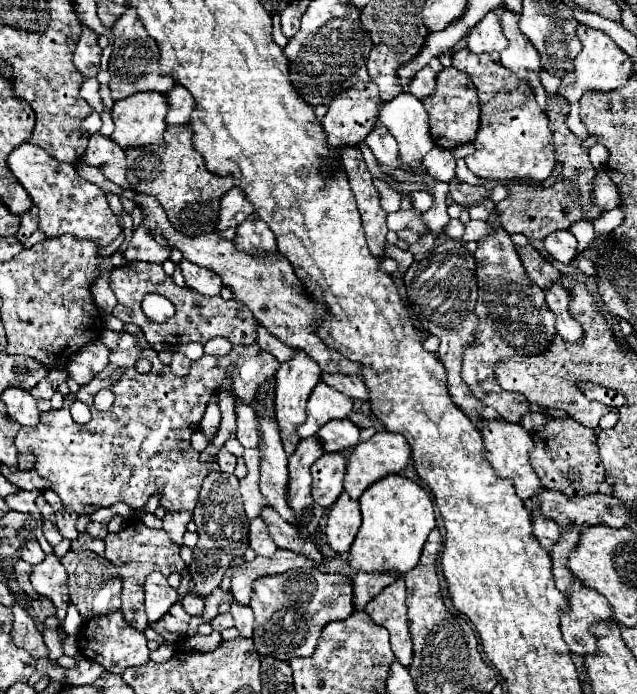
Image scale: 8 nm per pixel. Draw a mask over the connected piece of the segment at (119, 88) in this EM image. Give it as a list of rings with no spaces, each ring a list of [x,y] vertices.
[[[128,7],[128,11],[118,19],[118,23],[110,29],[110,35],[116,35],[114,39],[114,51],[110,57],[110,89],[112,89],[112,99],[124,99],[130,97],[138,91],[158,91],[166,93],[170,91],[176,83],[168,75],[160,75],[160,53],[158,45],[154,39],[148,37],[146,29],[142,27],[136,11]]]

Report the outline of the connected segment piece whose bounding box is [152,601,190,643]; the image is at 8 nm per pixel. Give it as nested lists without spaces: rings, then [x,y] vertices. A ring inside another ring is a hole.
[[[176,601],[162,619],[152,623],[152,629],[160,633],[168,643],[178,643],[186,637],[188,621],[190,621],[190,615],[182,609],[182,603]]]

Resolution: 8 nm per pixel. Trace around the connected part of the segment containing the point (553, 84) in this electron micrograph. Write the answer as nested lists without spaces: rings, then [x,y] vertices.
[[[542,67],[542,71],[540,71],[540,83],[544,85],[544,89],[550,93],[554,93],[558,99],[562,99],[560,95],[558,95],[558,85],[560,85],[560,79],[558,77],[554,77],[554,75],[548,75],[548,71],[544,71],[544,67]]]

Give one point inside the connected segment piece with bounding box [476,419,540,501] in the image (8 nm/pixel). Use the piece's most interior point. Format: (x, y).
(507, 445)

